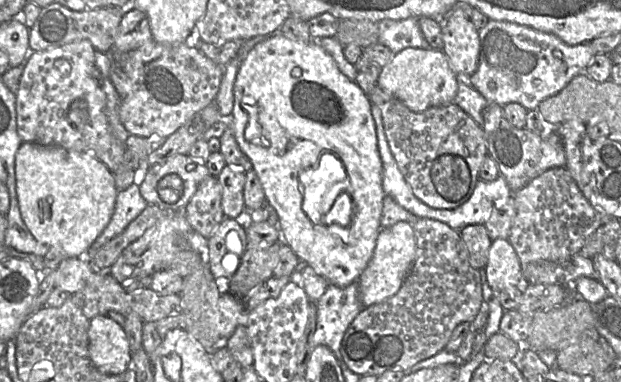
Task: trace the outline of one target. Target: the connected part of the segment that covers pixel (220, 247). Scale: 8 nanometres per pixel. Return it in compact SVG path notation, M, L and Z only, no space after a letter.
M224 218L218 225L213 234L208 238L208 266L215 278L230 277L222 265L222 259L227 252L225 238L228 232L235 231L243 243L244 251L247 248L247 235L243 226L238 222L237 218Z

